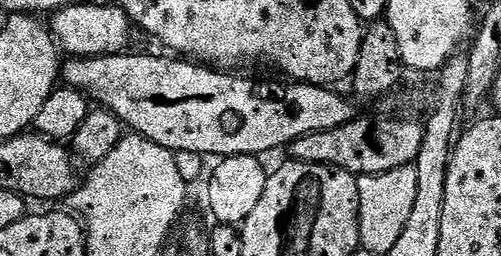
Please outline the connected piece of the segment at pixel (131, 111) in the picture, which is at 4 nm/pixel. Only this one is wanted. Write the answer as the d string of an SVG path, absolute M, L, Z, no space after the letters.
M126 52L124 54L108 54L107 56L99 56L98 58L75 58L70 57L68 61L64 63L63 66L63 82L68 89L71 90L79 90L84 92L98 107L107 109L117 117L117 119L124 124L132 133L142 134L147 140L151 140L155 144L159 144L163 148L167 148L168 150L176 152L178 155L184 156L184 154L217 154L216 157L218 159L222 158L234 158L235 156L243 156L244 154L252 154L254 156L266 156L265 154L269 154L272 150L277 150L280 148L288 148L290 144L292 144L295 140L299 140L303 136L307 136L308 134L314 134L315 132L327 132L331 128L339 128L343 124L347 124L348 122L352 122L355 117L355 111L353 111L353 106L348 102L347 99L344 98L343 95L340 94L340 89L330 88L328 86L313 86L310 82L294 82L292 80L280 80L281 82L252 82L249 78L240 78L240 73L237 72L222 72L217 68L210 68L205 64L198 64L193 60L182 60L177 56L169 56L173 58L160 58L157 54L133 54L134 52Z

